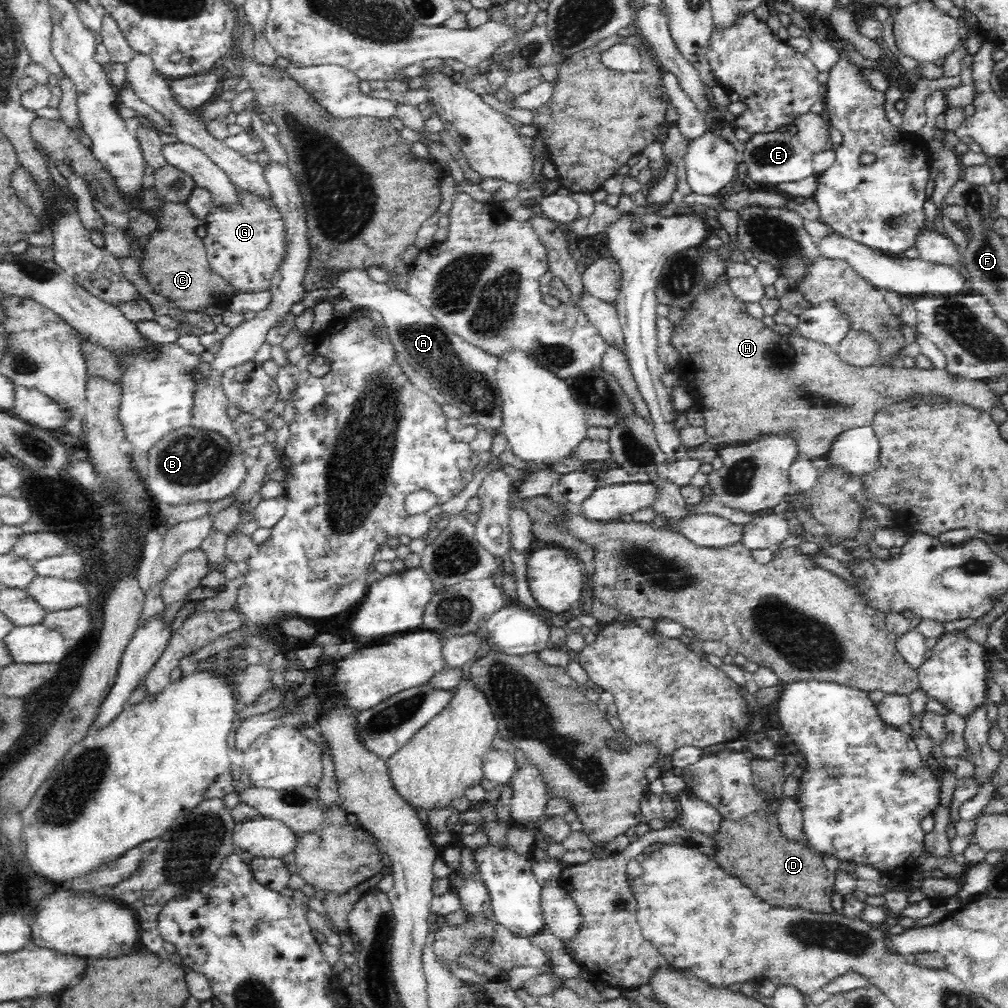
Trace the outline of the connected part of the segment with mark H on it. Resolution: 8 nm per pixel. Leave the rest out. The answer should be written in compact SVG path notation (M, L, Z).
M724 273L705 284L696 298L683 309L684 316L673 322L669 344L677 352L679 371L683 384L695 398L694 408L704 416L704 429L708 442L722 449L731 445L746 445L764 435L786 436L796 441L801 457L812 460L824 458L834 438L850 428L872 426L874 413L880 408L908 400L910 395L934 395L935 398L971 404L990 412L992 406L1006 406L983 379L972 379L952 374L948 369L920 369L917 367L892 367L873 364L856 367L846 364L834 348L814 342L796 334L777 334L762 319L750 315L746 302L730 287L730 276Z

